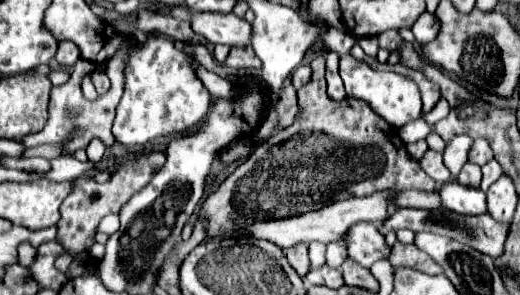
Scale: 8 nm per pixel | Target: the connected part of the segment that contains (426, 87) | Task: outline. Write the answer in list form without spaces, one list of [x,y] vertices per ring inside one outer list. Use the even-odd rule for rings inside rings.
[[[402,66],[402,74],[404,74],[404,76],[408,76],[408,78],[412,78],[412,80],[418,84],[420,94],[422,94],[422,104],[424,104],[424,106],[422,106],[422,110],[424,110],[424,112],[428,112],[430,108],[434,108],[434,104],[440,100],[438,84],[430,82],[422,72],[412,70],[412,68],[406,68],[406,66]]]

